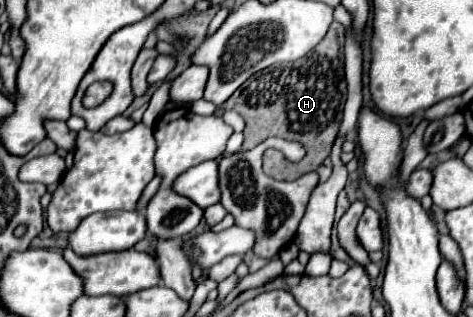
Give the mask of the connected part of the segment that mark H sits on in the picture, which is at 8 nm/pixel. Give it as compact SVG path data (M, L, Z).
M334 21L326 37L306 57L278 69L282 75L276 75L276 65L258 71L256 75L248 77L222 107L218 107L218 113L232 109L238 111L246 121L244 143L238 151L248 151L268 137L282 137L298 141L306 147L306 157L300 161L300 169L294 169L294 173L302 175L306 171L316 171L322 165L334 145L342 119L340 109L344 109L346 103L344 55L338 41L338 27L342 25Z

